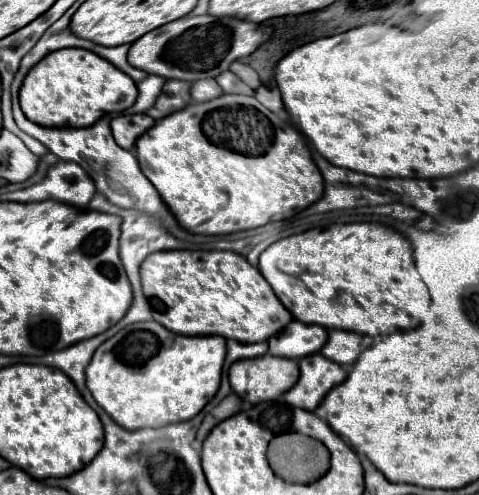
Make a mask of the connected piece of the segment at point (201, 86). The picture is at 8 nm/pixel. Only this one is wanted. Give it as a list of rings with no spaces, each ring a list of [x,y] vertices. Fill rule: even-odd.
[[[206,78],[206,80],[194,82],[190,94],[192,94],[194,102],[208,102],[208,100],[212,100],[216,96],[222,96],[222,88],[216,84],[216,80]]]

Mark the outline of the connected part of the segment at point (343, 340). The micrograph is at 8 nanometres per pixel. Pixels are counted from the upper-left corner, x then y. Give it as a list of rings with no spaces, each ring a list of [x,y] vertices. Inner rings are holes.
[[[330,330],[328,342],[320,350],[326,358],[330,358],[336,364],[354,364],[354,360],[372,346],[372,338],[356,332],[346,330]]]

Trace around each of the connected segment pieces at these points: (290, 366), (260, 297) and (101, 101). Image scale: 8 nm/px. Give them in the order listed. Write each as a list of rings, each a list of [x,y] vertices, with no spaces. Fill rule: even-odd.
[[[272,354],[260,360],[238,360],[230,372],[232,390],[250,404],[276,400],[298,380],[298,362]]]
[[[166,250],[150,254],[140,266],[142,290],[150,300],[154,320],[184,336],[224,336],[238,342],[262,342],[280,332],[292,314],[278,300],[266,278],[244,256],[226,250]]]
[[[64,48],[42,58],[24,78],[20,106],[28,120],[42,126],[82,128],[94,124],[100,114],[124,112],[138,98],[136,82],[108,60],[82,48]]]

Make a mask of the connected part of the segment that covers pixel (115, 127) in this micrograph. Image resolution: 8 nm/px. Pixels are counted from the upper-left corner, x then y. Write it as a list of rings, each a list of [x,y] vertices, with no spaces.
[[[134,114],[134,116],[116,116],[112,118],[110,126],[112,126],[112,134],[114,140],[120,148],[124,150],[132,150],[136,140],[154,124],[154,120],[148,114]]]

